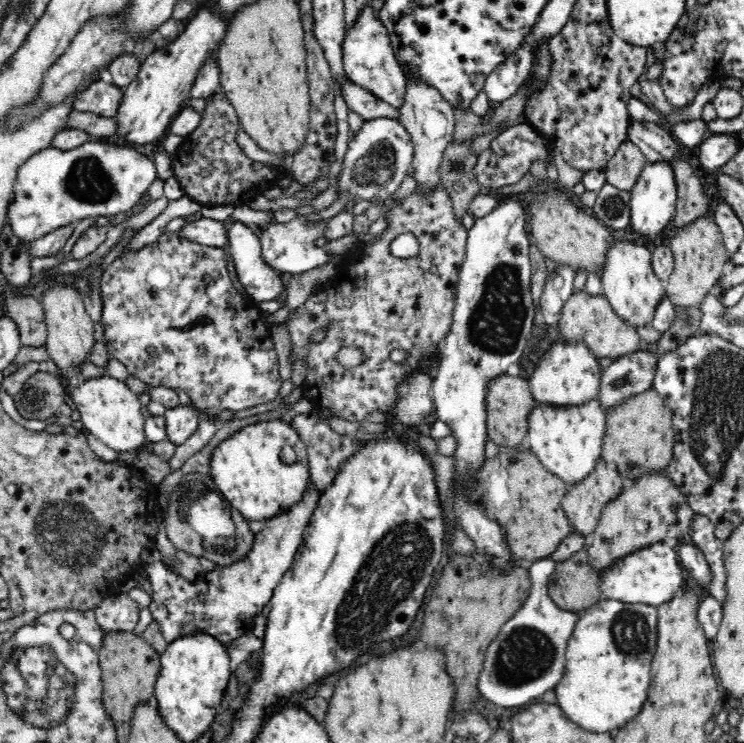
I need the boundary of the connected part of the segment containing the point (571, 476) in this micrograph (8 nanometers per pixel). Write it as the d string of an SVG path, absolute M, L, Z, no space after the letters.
M599 397L582 405L566 406L540 404L534 400L527 414L525 447L568 486L575 485L576 482L582 482L582 478L586 478L601 459L606 415L607 410L602 407Z

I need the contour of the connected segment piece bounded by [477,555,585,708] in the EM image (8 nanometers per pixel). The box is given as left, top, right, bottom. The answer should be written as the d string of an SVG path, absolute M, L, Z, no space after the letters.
M553 555L529 563L532 587L524 604L501 626L483 652L477 689L481 699L496 706L522 706L556 688L564 674L565 650L578 617L585 610L565 611L548 597L548 582L557 561Z

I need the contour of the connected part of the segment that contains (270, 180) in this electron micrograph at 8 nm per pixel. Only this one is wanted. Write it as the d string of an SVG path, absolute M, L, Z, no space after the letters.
M218 90L205 98L206 108L201 113L200 123L190 134L182 137L182 142L172 154L173 177L178 181L180 190L201 207L232 206L232 208L240 208L252 202L253 198L262 195L266 190L280 187L280 182L284 180L284 171L278 165L250 160L250 157L244 154L242 146L236 140L236 136L240 132L239 117L226 96L224 91Z

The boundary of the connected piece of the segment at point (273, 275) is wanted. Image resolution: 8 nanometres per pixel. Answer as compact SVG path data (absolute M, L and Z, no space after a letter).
M233 222L228 228L228 245L231 258L234 259L234 265L236 265L238 279L246 287L250 298L257 303L275 300L280 292L283 292L282 276L268 268L262 260L259 232L241 222Z

